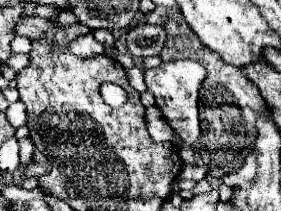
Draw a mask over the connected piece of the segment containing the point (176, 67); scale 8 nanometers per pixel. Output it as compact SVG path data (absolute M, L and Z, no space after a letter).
M176 60L176 62L160 64L158 68L152 68L152 70L144 70L144 80L146 80L148 90L156 98L156 106L160 108L160 112L166 118L166 122L170 124L170 128L182 138L182 146L180 146L182 162L192 164L192 166L196 164L194 144L202 134L200 118L198 118L198 90L200 90L200 84L204 78L206 78L204 66L200 66L194 60Z

